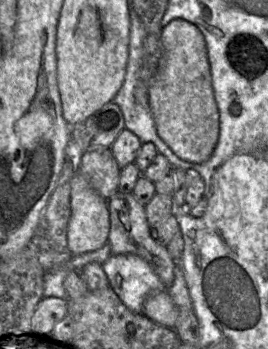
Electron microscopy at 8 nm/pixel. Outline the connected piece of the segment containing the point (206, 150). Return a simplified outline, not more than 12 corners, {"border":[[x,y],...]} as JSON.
{"border":[[163,28],[148,88],[157,133],[204,163],[220,132],[204,35]]}

